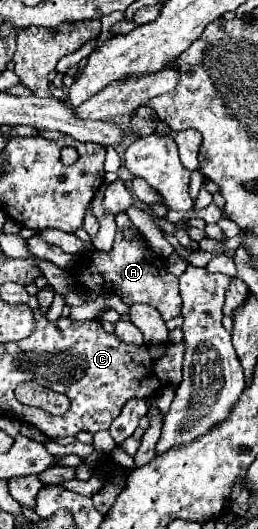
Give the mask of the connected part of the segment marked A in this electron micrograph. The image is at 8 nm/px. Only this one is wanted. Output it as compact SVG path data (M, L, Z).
M117 231L113 249L109 253L93 251L91 257L83 255L77 261L77 267L71 269L71 275L75 279L77 291L85 295L85 303L91 303L103 295L117 295L125 305L145 303L155 307L165 321L181 315L179 279L165 269L165 261L155 255L143 235L137 235L133 241L129 241L121 231Z

